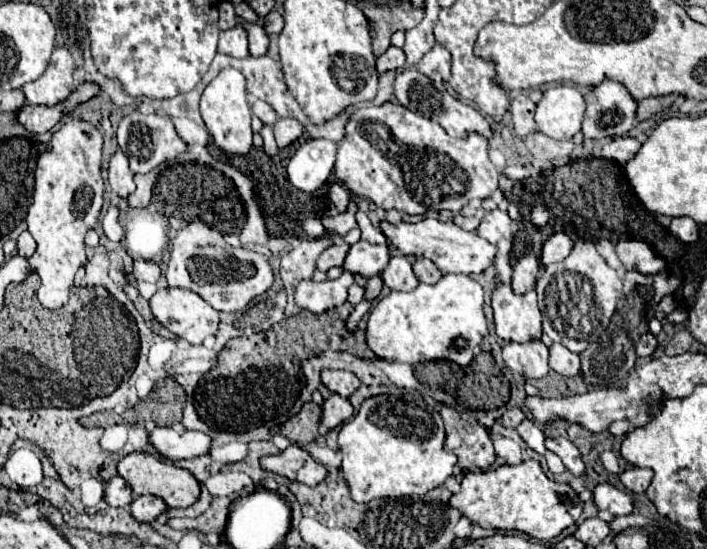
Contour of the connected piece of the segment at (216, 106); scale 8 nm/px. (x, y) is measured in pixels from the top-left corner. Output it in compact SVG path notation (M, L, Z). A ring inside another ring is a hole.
M223 69L203 91L201 95L201 117L213 135L217 147L227 153L249 153L251 149L251 107L247 103L245 77L237 69Z

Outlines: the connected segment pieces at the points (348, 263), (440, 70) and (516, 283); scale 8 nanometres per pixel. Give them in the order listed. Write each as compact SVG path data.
M359 241L351 245L343 269L369 279L373 275L379 275L381 269L389 265L389 257L389 245L371 245L367 241Z
M435 43L435 47L419 61L417 69L431 77L433 81L447 81L449 79L449 67L451 67L451 55L445 47Z
M529 253L525 257L521 257L517 261L517 265L513 267L513 281L511 287L515 293L525 293L533 287L535 277L537 277L537 269L539 269L539 259L535 253Z

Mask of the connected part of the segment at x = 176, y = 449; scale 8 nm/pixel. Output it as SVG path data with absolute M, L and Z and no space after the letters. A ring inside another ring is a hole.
M159 427L149 435L149 441L167 459L191 459L211 451L211 437L201 431L189 431L185 427Z

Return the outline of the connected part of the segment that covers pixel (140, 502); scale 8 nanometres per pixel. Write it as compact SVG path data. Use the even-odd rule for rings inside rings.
M143 495L143 497L137 497L133 503L131 503L131 515L137 519L137 521L143 521L143 523L153 523L159 515L163 515L169 507L165 505L165 501L161 501L161 497L149 497L149 495Z

